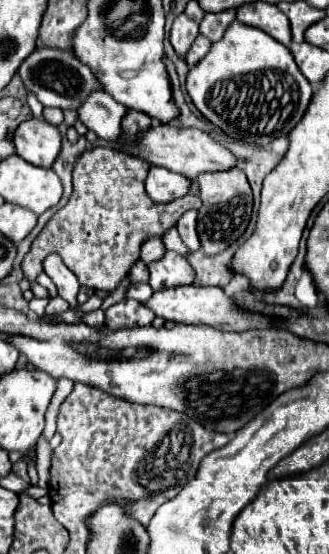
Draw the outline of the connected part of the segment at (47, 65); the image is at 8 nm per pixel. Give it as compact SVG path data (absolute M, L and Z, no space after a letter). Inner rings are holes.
M35 49L19 67L19 75L25 83L25 89L33 91L37 99L45 107L59 107L59 109L77 109L81 101L93 89L101 89L101 83L93 77L87 65L79 63L73 51L57 51L57 49Z

